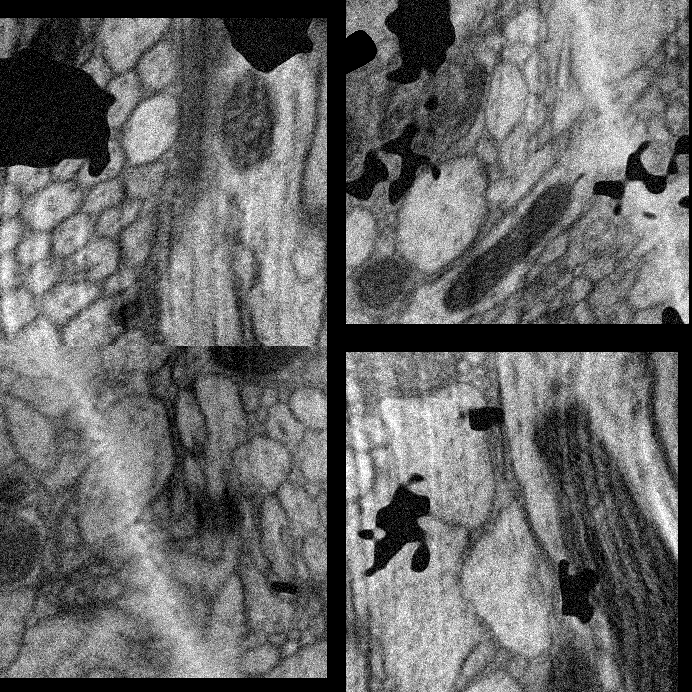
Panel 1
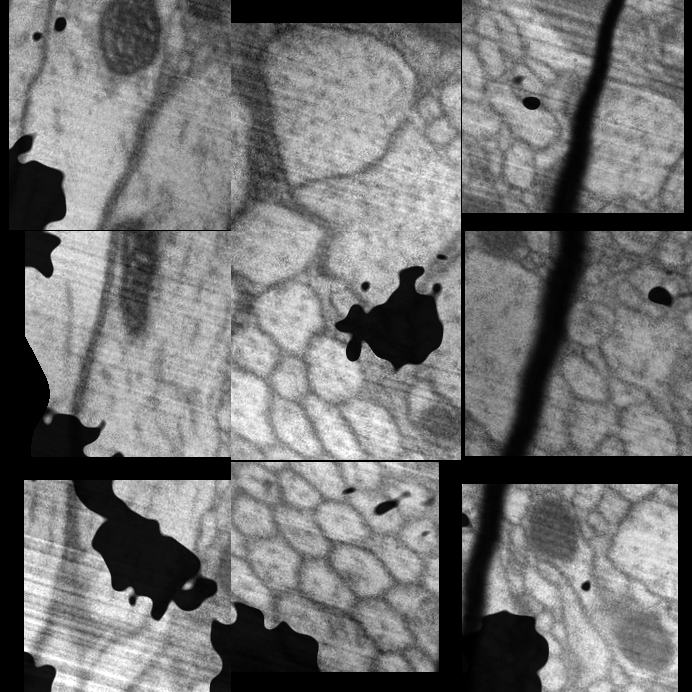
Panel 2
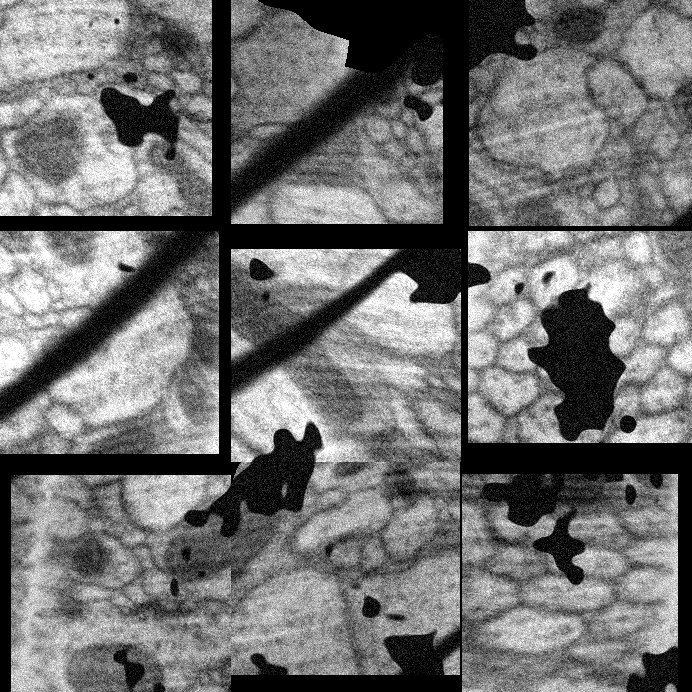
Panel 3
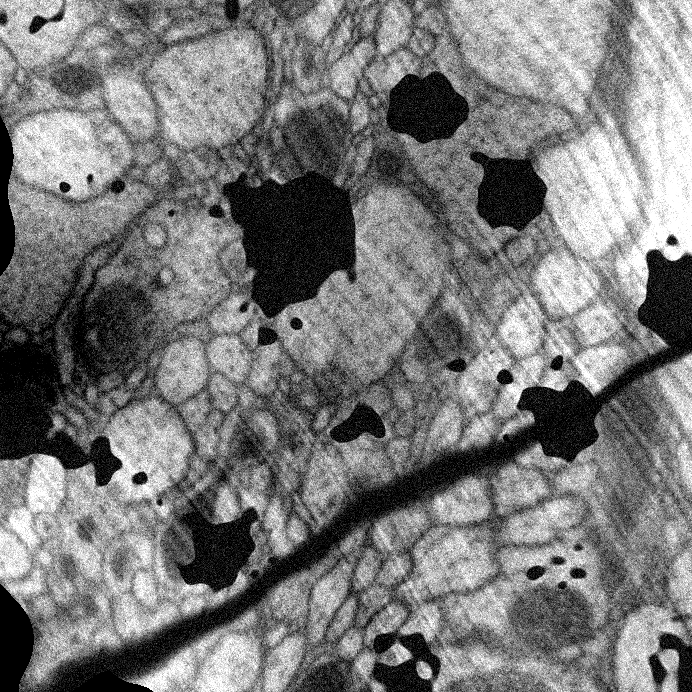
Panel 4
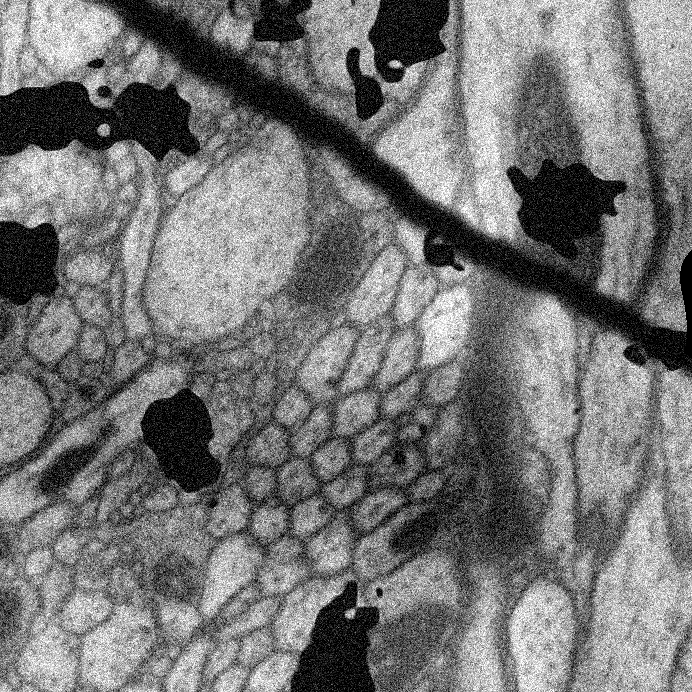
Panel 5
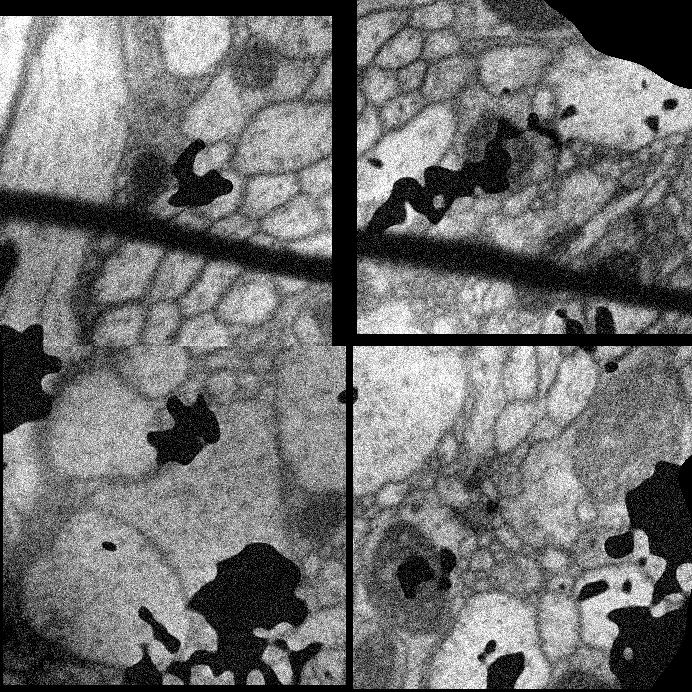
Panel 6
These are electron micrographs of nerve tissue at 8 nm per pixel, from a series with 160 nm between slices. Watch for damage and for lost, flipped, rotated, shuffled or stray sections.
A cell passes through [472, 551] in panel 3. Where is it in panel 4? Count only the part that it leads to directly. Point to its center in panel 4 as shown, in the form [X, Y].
[568, 280]

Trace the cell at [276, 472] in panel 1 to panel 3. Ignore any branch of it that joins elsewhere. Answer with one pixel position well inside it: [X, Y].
[448, 473]

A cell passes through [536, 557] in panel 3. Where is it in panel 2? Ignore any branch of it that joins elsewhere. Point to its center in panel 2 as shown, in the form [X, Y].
[289, 381]

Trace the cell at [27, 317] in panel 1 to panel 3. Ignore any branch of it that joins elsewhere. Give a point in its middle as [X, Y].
[518, 355]

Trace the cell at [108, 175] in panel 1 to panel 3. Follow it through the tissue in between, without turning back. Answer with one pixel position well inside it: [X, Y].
[573, 595]

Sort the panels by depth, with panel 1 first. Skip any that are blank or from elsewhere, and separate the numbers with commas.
1, 5, 4, 2, 6, 3

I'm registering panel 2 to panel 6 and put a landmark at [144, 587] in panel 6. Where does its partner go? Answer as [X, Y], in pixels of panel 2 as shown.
[350, 116]

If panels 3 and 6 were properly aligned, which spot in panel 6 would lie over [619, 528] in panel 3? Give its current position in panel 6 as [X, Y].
[244, 297]

